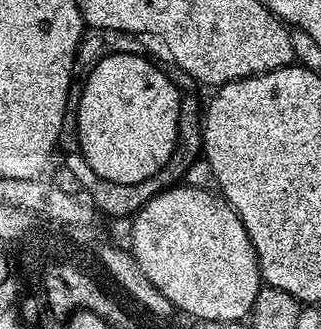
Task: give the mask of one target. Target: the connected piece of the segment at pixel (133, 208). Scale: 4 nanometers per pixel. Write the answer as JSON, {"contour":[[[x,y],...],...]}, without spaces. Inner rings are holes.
{"contour":[[[72,132],[65,134],[65,138],[61,142],[59,151],[61,153],[72,152],[68,157],[63,158],[62,164],[70,168],[71,173],[74,174],[77,182],[80,183],[83,195],[90,201],[93,209],[95,209],[100,216],[101,214],[104,216],[113,216],[116,220],[125,219],[124,221],[127,221],[129,218],[135,216],[136,213],[140,212],[142,206],[146,206],[146,202],[150,202],[152,196],[164,192],[167,188],[179,185],[181,181],[183,181],[184,172],[188,171],[191,164],[198,159],[197,153],[201,151],[202,144],[199,139],[181,139],[178,148],[179,150],[170,154],[170,158],[164,163],[162,170],[150,174],[150,178],[146,178],[142,182],[134,182],[133,184],[110,182],[106,178],[94,174],[94,170],[90,170],[90,162],[86,162],[84,155],[79,152],[80,141],[76,139]]]}

